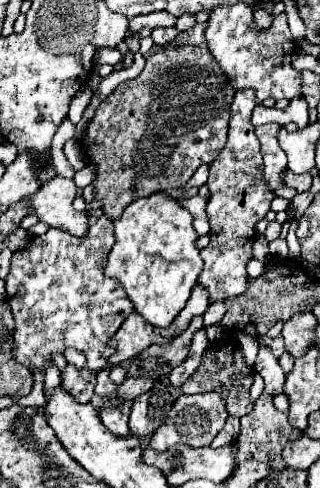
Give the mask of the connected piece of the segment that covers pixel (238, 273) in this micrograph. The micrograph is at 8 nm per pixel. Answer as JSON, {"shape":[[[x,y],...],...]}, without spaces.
{"shape":[[[253,91],[235,93],[231,103],[227,143],[215,161],[209,163],[207,187],[211,197],[207,203],[207,215],[211,225],[211,243],[201,251],[205,265],[199,275],[199,283],[207,287],[211,301],[235,297],[247,289],[245,265],[251,259],[251,245],[257,233],[255,225],[267,215],[275,197],[275,193],[267,191],[267,187],[259,183],[259,139],[255,137],[255,129],[251,125],[251,111],[255,105],[257,101]]]}

